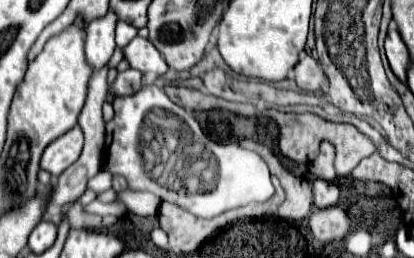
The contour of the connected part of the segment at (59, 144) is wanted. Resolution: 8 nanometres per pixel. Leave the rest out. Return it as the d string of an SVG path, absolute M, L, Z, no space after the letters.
M75 126L65 136L59 136L45 148L41 156L41 168L51 172L53 178L57 178L67 166L71 166L79 158L81 146L83 146L81 126Z

